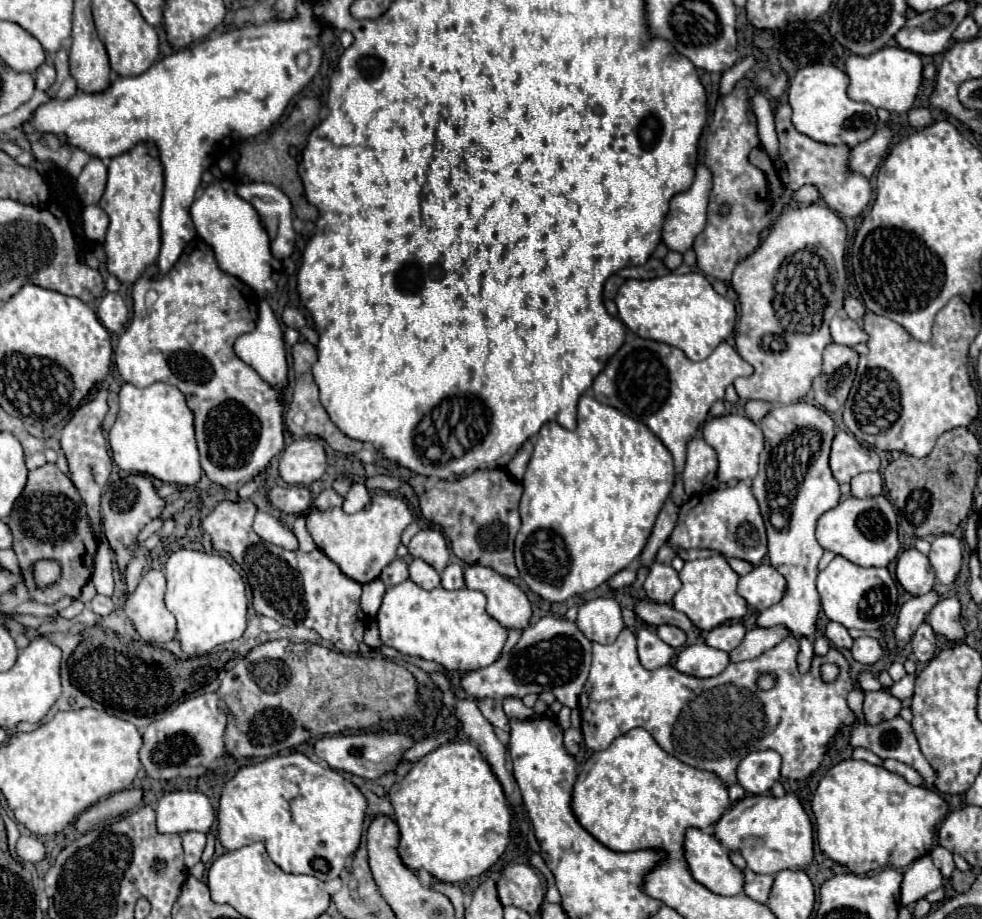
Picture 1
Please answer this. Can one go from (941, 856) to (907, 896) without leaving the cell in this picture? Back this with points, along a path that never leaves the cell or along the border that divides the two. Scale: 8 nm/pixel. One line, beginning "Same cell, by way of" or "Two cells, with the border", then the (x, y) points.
Two cells, with the border (930, 854), (932, 860), (934, 861), (934, 864), (937, 866), (937, 869), (939, 869), (939, 871), (941, 872), (943, 879), (946, 879), (948, 881)

